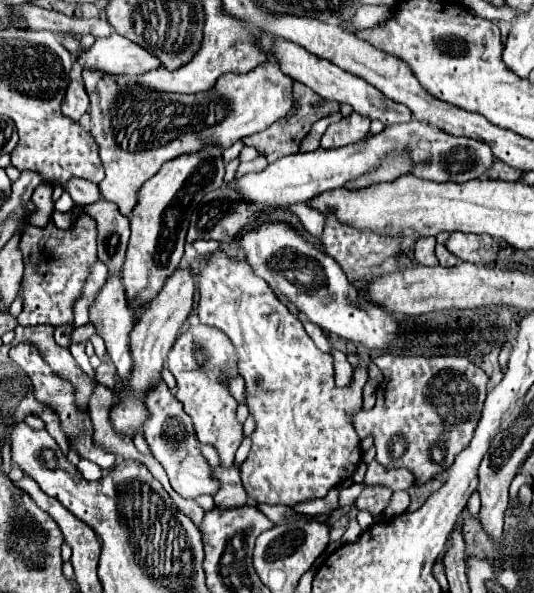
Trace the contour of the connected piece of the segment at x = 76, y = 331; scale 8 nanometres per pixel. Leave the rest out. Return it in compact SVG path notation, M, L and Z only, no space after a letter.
M92 323L80 325L80 327L72 327L72 335L70 335L70 343L82 343L88 341L92 335L98 335L98 329Z

